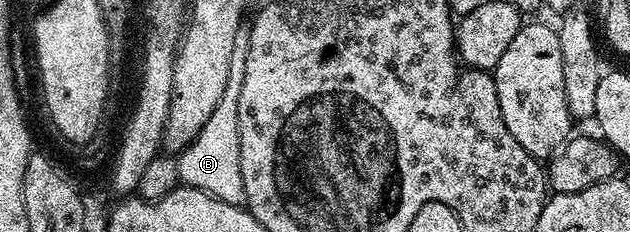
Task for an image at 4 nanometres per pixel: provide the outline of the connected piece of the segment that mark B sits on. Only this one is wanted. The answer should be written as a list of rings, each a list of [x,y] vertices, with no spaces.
[[[242,28],[234,40],[234,52],[230,52],[230,76],[226,76],[226,92],[218,100],[218,108],[202,124],[202,132],[185,150],[179,151],[176,167],[180,182],[206,192],[231,206],[243,207],[244,185],[240,163],[240,137],[238,136],[238,96],[242,96],[242,79],[246,77],[248,55],[248,30]]]

